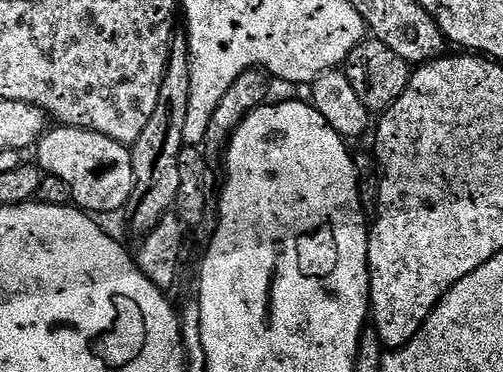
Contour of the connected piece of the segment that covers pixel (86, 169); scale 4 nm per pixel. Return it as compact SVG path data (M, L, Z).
M59 124L39 139L34 154L34 161L44 175L67 183L76 207L89 208L93 212L112 212L127 205L133 175L131 152L124 143L109 140L109 136L101 136L92 130Z

